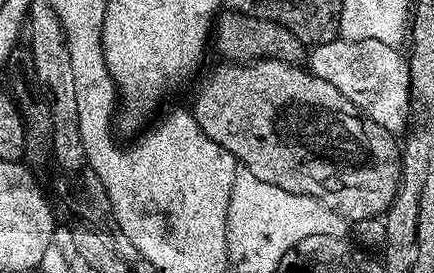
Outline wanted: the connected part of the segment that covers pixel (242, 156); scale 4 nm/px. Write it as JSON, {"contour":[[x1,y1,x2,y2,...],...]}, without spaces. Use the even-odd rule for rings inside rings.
{"contour":[[256,60,250,64,240,64,238,62,227,62,216,72,211,72,203,80,203,85,195,92,195,105,189,108,195,121,201,126,201,130,213,142,217,142,225,150,229,150,235,155,236,161,242,167,249,170,249,174,254,174,256,178,261,178,261,182,269,182,269,186,281,186,281,190,289,190,289,194,305,194,317,198,325,206,329,206,338,216,343,217,348,222,356,220,374,220,382,217,395,200,395,195,399,189,399,162,401,159,401,148,396,137,390,132,386,132,381,126,377,126,360,112,358,106,349,98,341,94,325,78,313,75,306,67,299,64,286,64,280,60]]}

